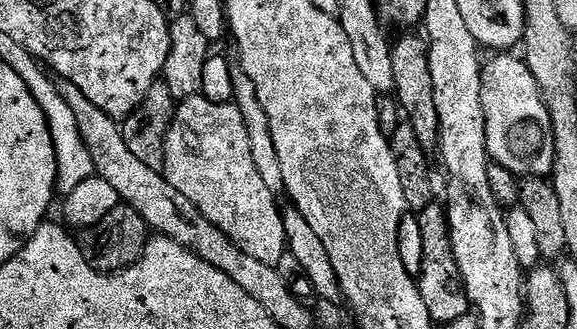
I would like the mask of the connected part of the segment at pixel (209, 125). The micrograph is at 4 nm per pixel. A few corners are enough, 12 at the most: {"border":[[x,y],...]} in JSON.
{"border":[[182,99],[161,173],[278,267],[283,210],[238,106]]}

